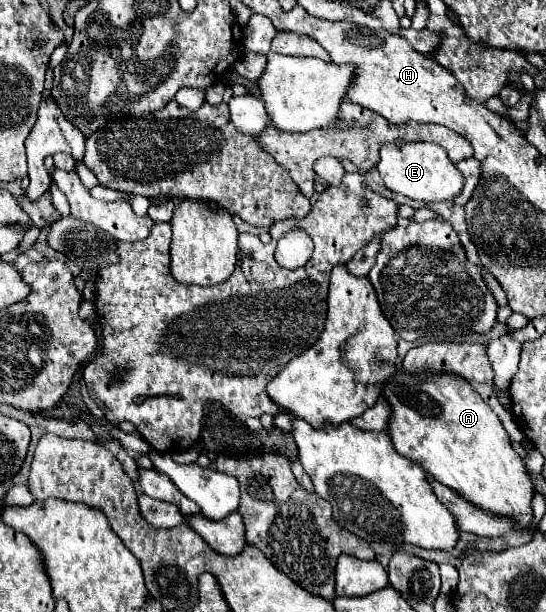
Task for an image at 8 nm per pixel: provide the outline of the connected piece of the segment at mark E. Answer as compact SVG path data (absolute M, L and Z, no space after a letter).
M384 143L380 147L380 161L376 169L390 191L424 203L450 201L464 185L464 177L448 159L446 151L432 143Z

